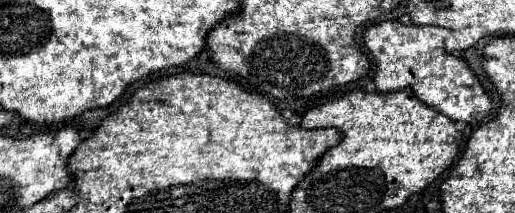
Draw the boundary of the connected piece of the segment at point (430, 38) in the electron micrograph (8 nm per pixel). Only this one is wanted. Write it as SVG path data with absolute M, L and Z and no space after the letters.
M397 21L377 23L365 29L363 45L369 51L375 65L375 89L379 93L389 93L397 89L411 87L419 101L435 111L443 113L455 123L473 123L481 121L493 107L493 101L483 91L475 73L467 67L467 63L451 53L443 51L443 41L447 37L447 29L443 27L417 27L417 25L401 25Z

